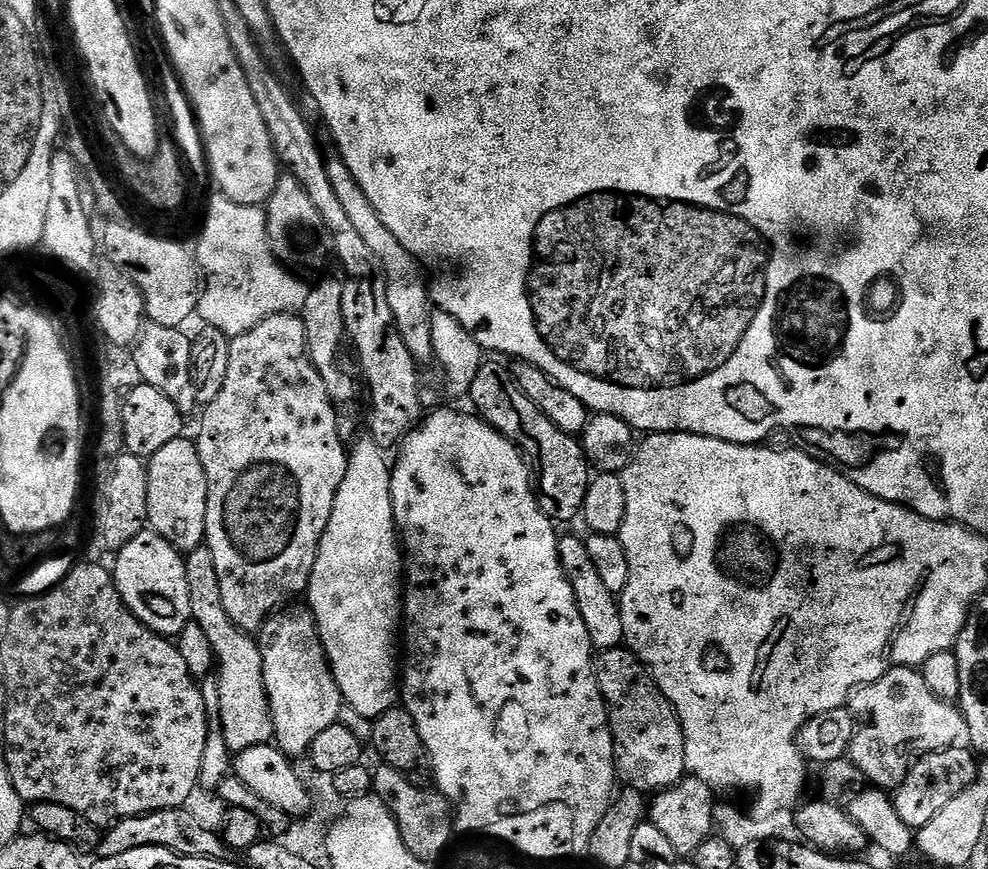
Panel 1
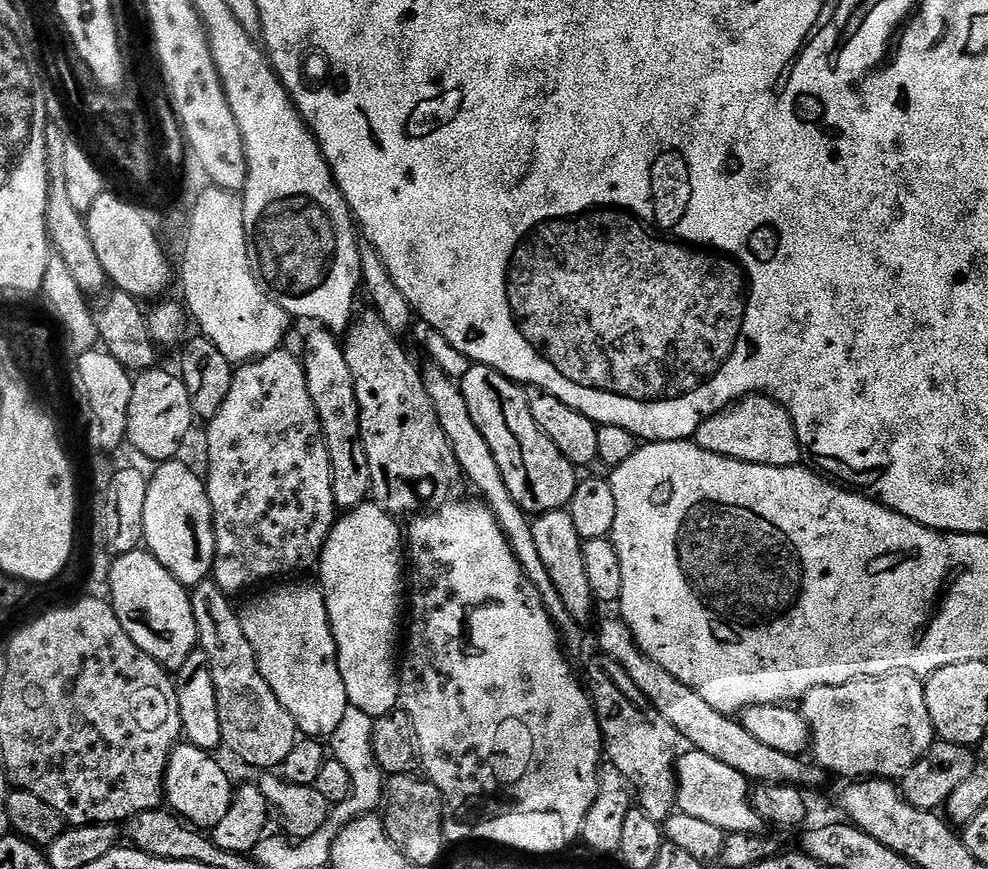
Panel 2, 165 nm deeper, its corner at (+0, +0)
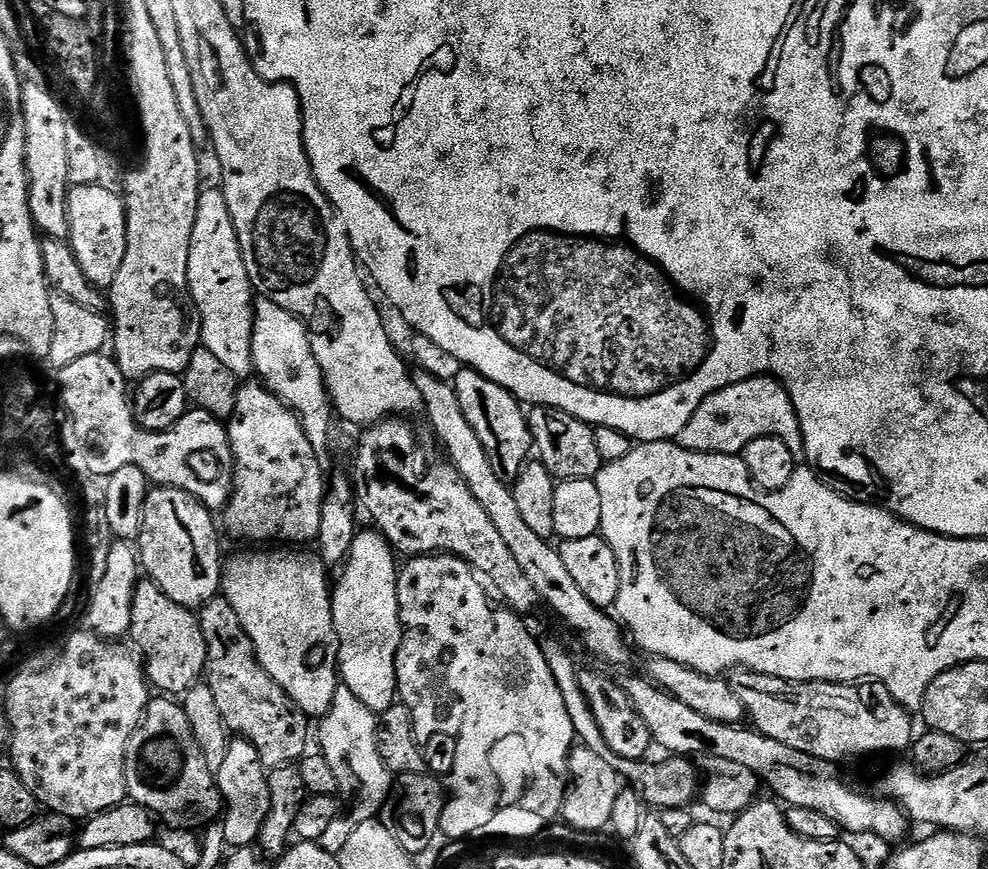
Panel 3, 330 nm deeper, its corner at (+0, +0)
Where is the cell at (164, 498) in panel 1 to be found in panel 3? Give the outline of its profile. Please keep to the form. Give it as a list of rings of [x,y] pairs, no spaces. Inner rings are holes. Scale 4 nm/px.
[[[153,487],[144,503],[138,537],[138,559],[143,571],[168,597],[189,610],[210,602],[222,588],[220,540],[212,516],[201,500],[181,488]]]

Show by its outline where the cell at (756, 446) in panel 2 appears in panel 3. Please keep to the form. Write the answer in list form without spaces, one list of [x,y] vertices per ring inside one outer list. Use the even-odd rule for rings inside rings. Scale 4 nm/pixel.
[[[751,376],[710,394],[710,398],[694,410],[694,418],[690,418],[680,431],[678,442],[691,452],[740,456],[750,442],[767,436],[786,441],[796,461],[805,459],[802,421],[790,394],[779,380],[771,376]]]

